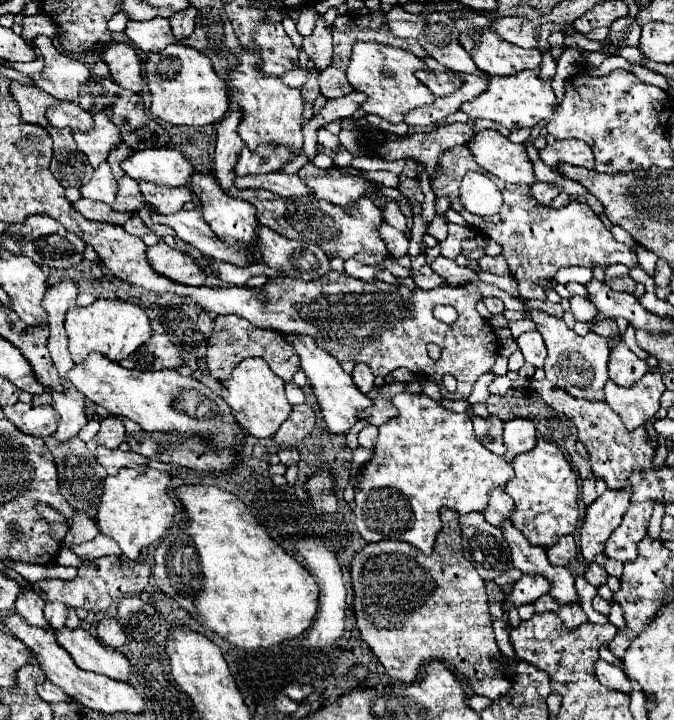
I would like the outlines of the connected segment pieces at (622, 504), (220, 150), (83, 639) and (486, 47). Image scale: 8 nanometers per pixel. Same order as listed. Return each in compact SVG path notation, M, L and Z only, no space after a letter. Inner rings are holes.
M608 489L588 507L586 521L580 529L580 553L584 563L592 563L596 555L604 553L604 541L620 525L630 495L628 489Z
M236 109L228 113L216 131L216 155L214 155L214 175L222 189L230 191L234 181L234 165L244 149L244 141L238 135L238 125L242 121L242 111Z
M64 627L56 633L56 641L72 655L74 663L84 671L100 673L116 681L128 681L132 673L130 661L120 651L104 647L84 629L70 631Z
M466 15L466 17L458 17L456 23L460 31L460 43L468 51L468 55L472 57L472 61L476 63L480 71L488 75L514 75L524 69L532 69L532 71L540 69L540 61L542 61L540 49L522 49L500 39L496 33L490 31L490 21L486 17Z

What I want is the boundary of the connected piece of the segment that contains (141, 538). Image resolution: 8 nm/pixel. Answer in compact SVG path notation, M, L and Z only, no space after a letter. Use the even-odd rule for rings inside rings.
M120 469L118 475L108 475L102 485L102 497L98 507L98 527L110 535L128 559L138 559L140 547L148 547L162 539L168 529L184 523L184 509L170 499L172 475L156 469Z

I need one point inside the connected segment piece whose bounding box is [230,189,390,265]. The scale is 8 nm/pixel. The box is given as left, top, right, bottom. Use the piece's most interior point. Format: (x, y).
(352, 233)

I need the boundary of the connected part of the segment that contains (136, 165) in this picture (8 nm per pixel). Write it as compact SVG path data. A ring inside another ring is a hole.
M146 149L146 151L134 151L130 159L124 161L124 173L132 177L134 181L152 181L154 185L168 185L168 187L182 187L188 185L192 177L192 163L178 153L176 149Z

